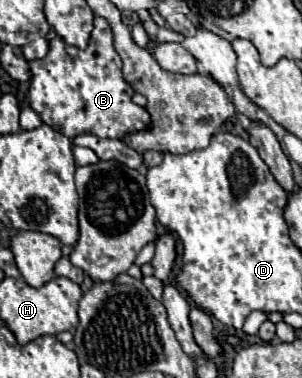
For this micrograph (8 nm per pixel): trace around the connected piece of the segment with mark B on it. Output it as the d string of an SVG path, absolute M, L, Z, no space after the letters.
M94 18L94 30L86 50L68 46L62 38L54 38L46 58L30 62L30 108L44 124L54 126L68 138L78 134L122 138L126 132L138 132L150 126L146 108L132 102L134 90L122 76L122 60L116 54L112 40L108 22L104 18Z

